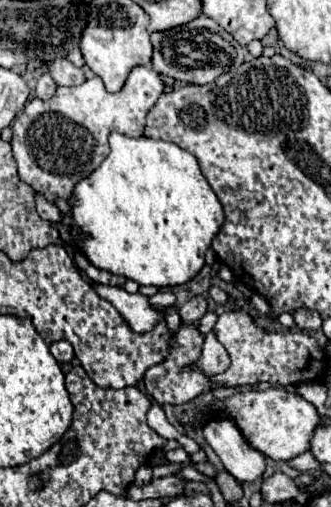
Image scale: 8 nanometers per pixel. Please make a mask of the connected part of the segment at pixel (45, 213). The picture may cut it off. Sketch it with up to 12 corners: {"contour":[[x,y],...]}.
{"contour":[[41,193],[35,195],[37,213],[47,221],[59,221],[59,209]]}

